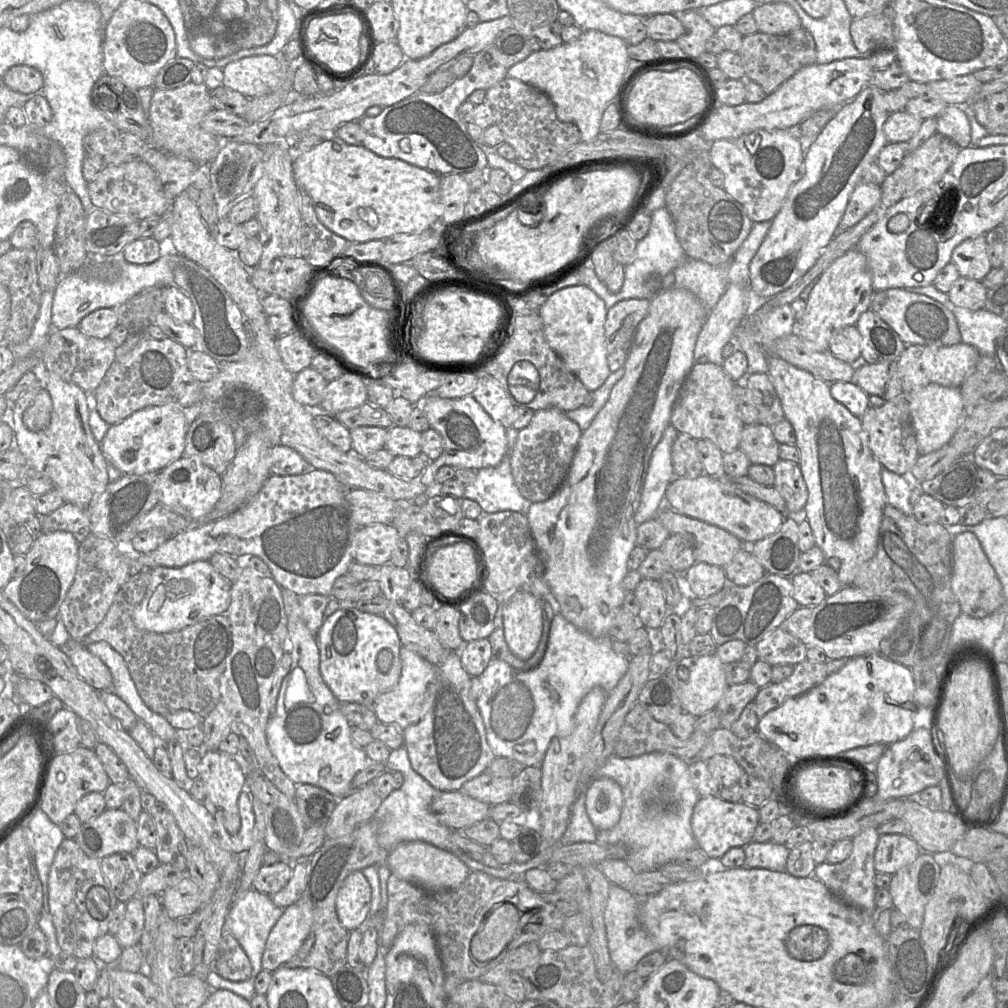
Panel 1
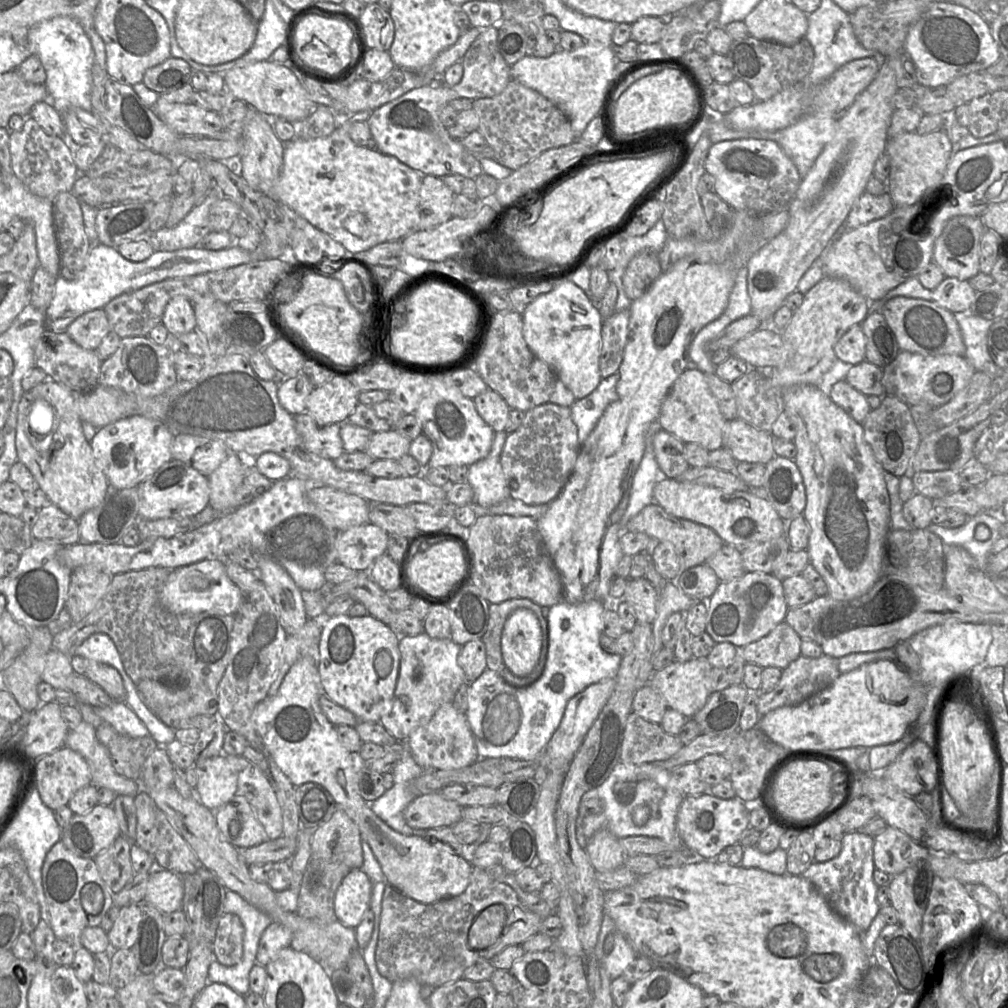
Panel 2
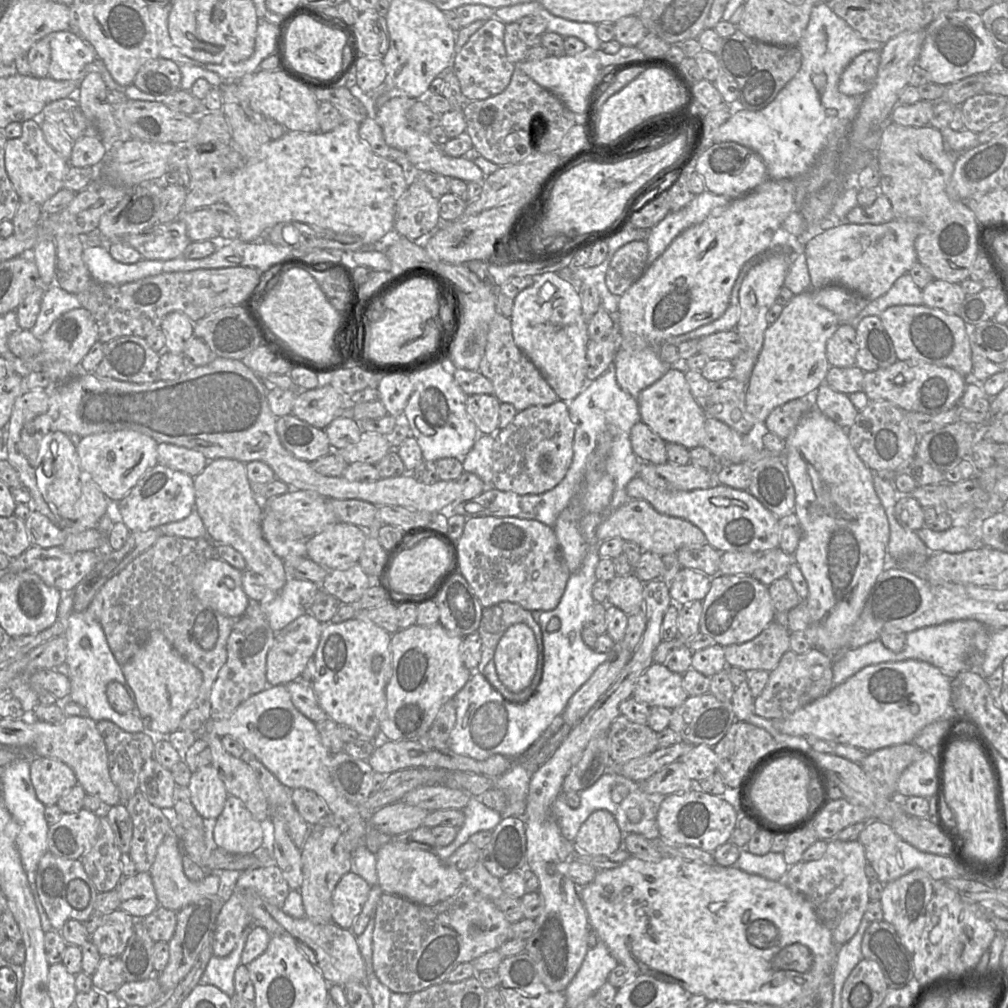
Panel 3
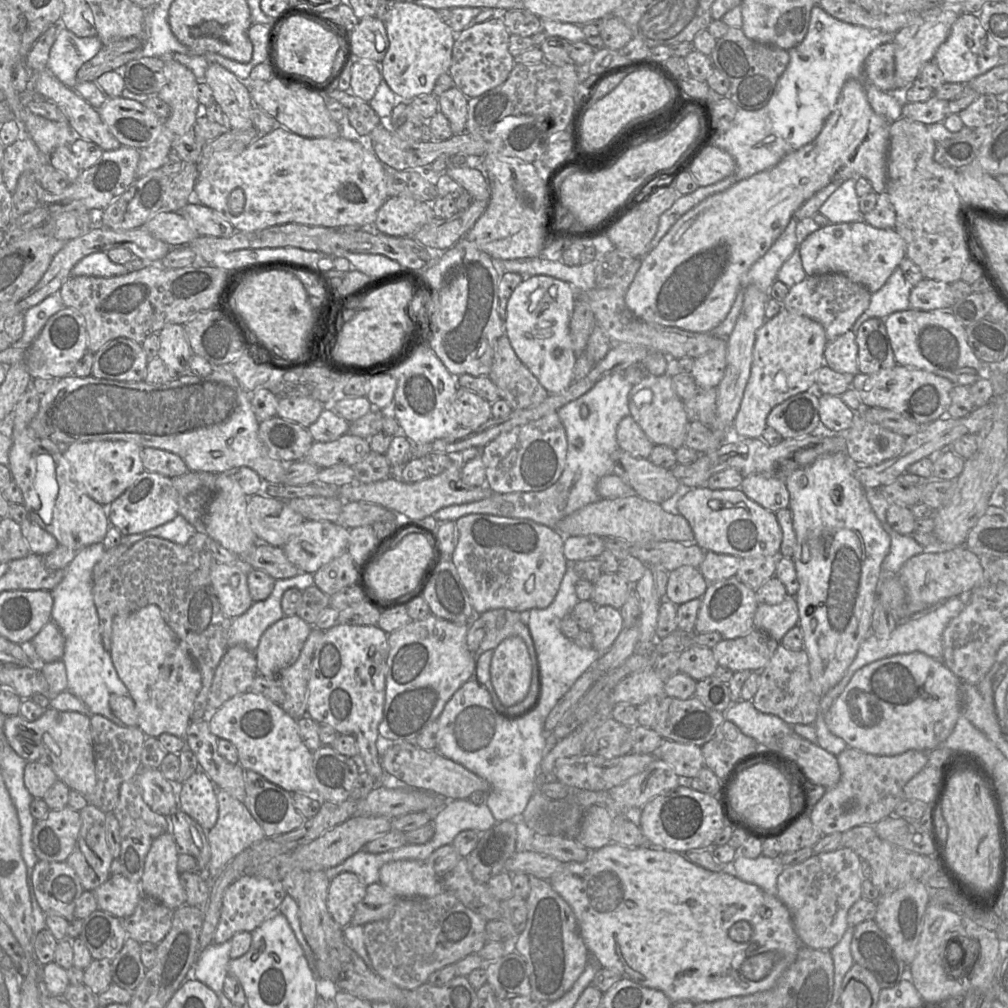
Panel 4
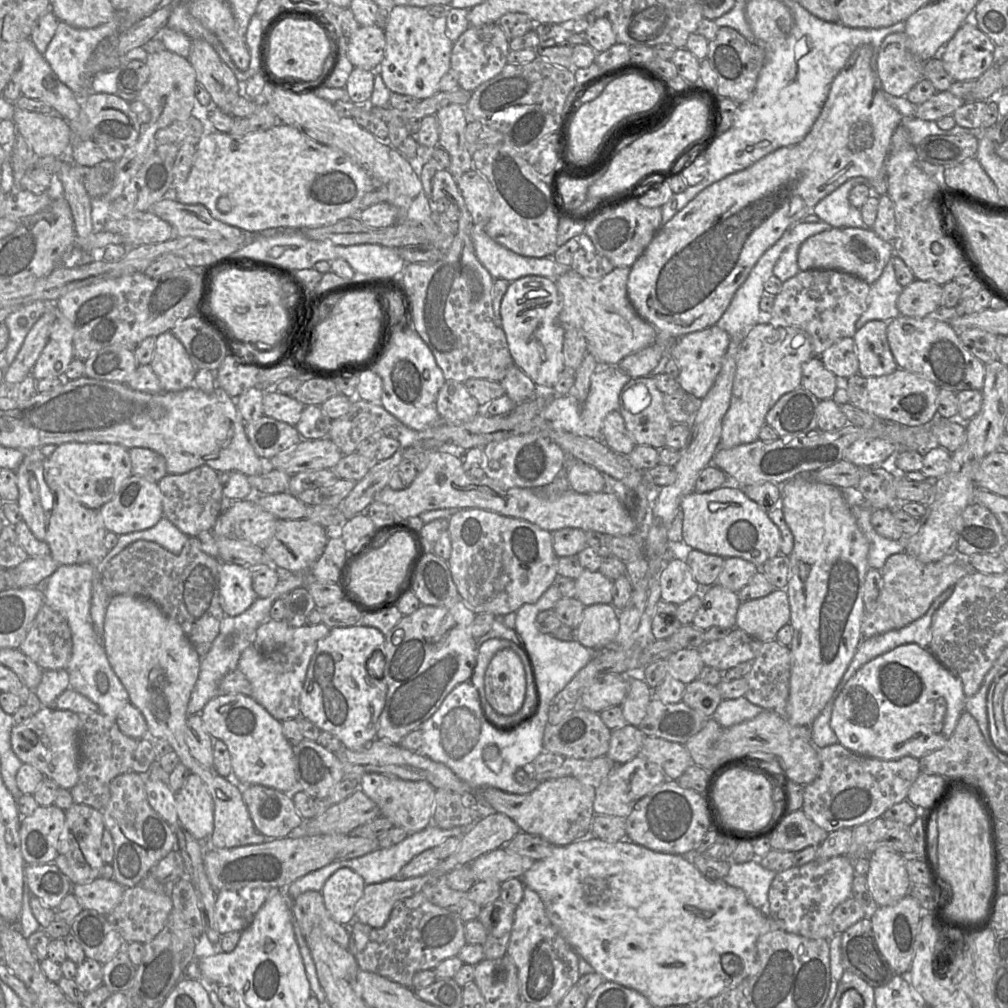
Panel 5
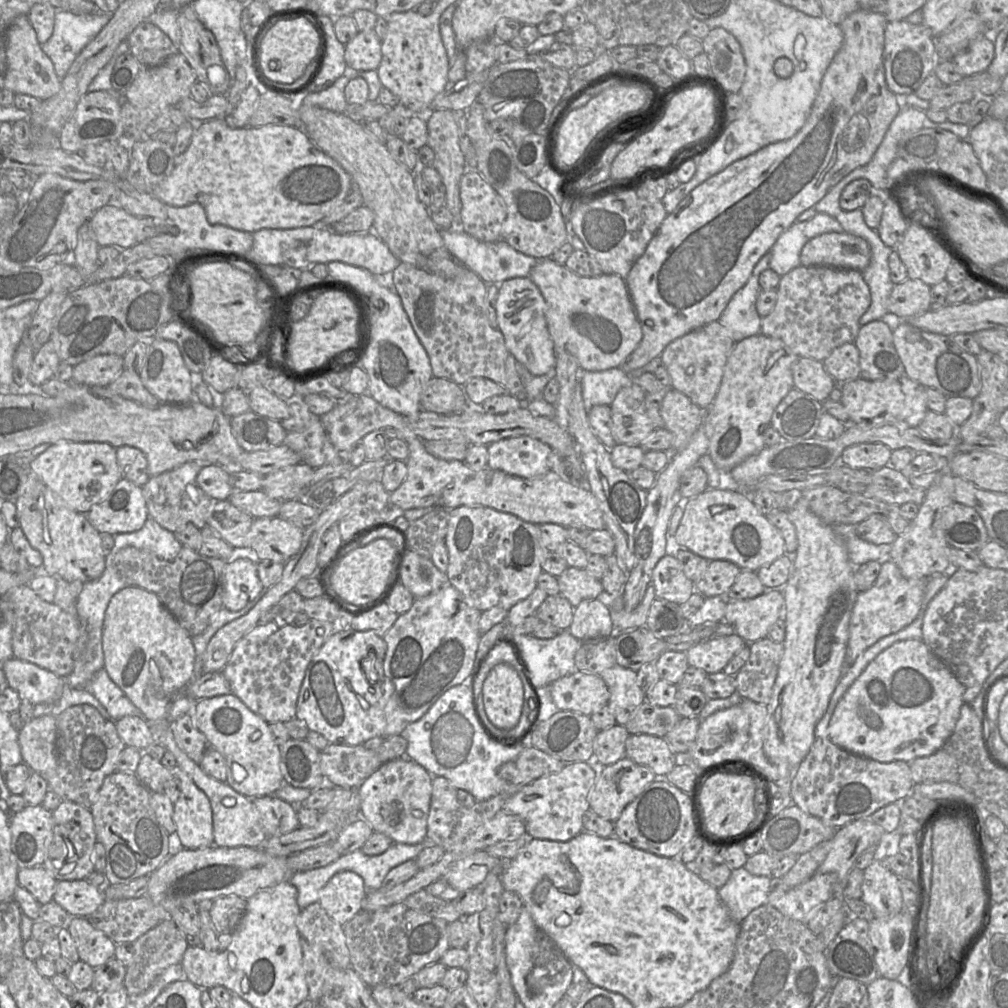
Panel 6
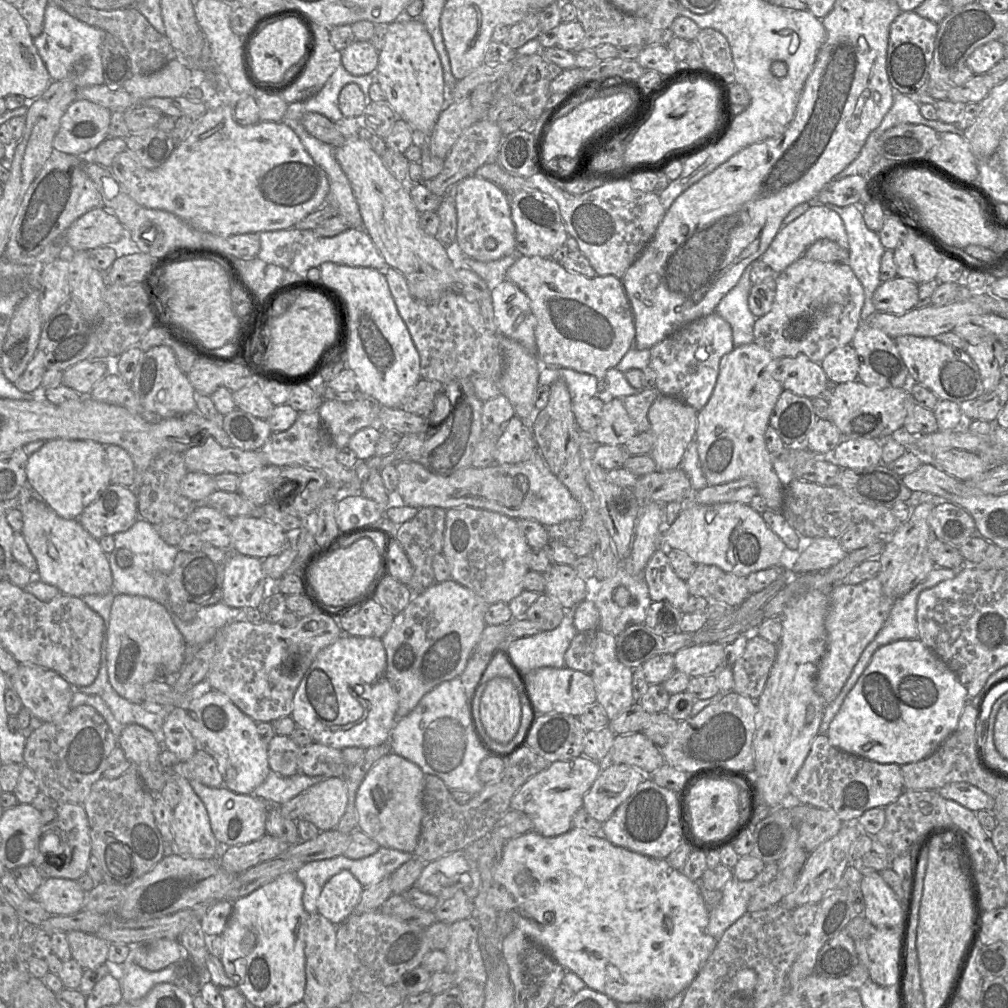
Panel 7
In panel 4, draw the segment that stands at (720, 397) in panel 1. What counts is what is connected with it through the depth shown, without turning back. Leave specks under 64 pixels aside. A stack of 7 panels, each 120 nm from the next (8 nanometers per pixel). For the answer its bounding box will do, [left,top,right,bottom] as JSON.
[628,374,690,450]

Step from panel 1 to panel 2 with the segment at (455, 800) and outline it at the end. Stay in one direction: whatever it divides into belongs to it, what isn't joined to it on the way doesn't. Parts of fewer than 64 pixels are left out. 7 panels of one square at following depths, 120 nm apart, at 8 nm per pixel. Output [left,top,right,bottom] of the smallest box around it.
[403,792,463,829]

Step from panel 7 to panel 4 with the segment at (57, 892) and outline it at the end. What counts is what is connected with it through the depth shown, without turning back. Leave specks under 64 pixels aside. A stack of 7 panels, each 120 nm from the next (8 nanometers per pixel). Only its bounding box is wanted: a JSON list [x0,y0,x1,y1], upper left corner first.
[93,876,144,918]

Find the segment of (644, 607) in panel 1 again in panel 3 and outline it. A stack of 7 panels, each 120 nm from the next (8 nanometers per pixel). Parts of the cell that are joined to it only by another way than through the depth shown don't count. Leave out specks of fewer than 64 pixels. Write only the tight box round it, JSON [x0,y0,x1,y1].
[607,574,644,615]

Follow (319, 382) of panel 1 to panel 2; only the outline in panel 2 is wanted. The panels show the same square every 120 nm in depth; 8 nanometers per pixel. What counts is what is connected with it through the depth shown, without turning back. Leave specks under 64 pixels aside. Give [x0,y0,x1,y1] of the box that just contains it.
[278,373,314,416]

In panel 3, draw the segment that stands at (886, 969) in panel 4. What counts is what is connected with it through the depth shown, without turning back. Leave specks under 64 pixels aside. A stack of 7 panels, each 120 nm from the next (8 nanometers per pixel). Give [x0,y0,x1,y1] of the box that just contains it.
[861,920,914,988]

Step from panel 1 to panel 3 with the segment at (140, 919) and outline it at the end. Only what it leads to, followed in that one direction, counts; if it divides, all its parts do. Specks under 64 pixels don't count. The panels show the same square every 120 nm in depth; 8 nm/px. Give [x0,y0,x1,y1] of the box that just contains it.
[90,909,135,957]

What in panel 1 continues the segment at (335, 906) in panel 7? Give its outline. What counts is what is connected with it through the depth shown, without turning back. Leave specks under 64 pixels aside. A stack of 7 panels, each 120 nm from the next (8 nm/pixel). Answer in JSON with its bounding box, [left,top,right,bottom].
[336,871,371,932]

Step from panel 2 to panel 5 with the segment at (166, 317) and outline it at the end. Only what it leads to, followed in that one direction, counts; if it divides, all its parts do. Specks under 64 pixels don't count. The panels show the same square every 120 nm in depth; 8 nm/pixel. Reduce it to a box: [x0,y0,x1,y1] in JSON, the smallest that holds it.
[149,332,196,392]

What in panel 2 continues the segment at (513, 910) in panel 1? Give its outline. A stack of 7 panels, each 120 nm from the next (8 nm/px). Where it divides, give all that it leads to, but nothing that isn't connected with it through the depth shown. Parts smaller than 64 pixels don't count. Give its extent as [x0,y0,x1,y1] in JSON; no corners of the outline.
[468,904,506,950]

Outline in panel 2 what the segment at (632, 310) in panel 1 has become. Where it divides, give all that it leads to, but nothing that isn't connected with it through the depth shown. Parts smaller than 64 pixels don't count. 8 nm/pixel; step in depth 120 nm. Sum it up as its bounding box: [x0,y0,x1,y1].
[600,311,630,378]

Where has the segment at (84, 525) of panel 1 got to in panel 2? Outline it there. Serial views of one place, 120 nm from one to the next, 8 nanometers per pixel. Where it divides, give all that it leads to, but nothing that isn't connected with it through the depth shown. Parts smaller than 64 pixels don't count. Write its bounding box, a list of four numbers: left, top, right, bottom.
[31,504,80,545]

